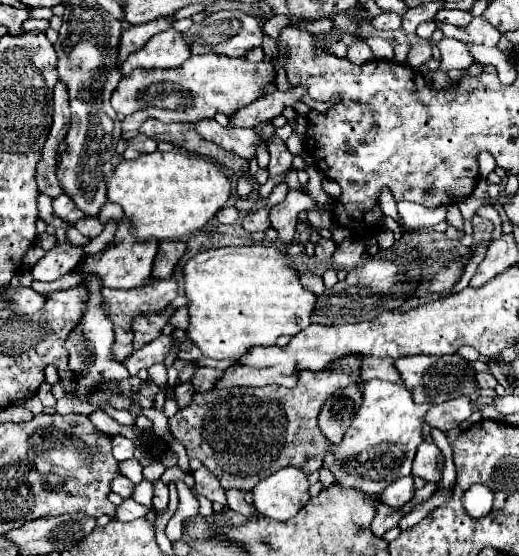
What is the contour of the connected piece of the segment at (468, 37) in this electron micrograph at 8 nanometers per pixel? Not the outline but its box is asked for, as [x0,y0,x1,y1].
[438,16,502,48]

